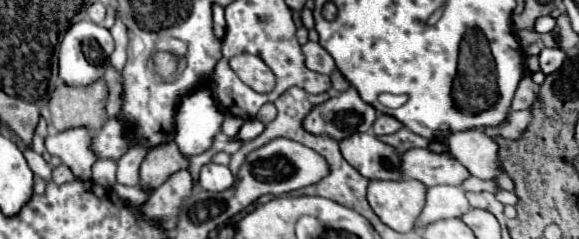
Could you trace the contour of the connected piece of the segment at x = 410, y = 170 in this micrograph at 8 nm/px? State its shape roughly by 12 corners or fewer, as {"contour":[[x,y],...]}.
{"contour":[[413,148],[399,156],[403,178],[459,186],[469,170],[451,154]]}

